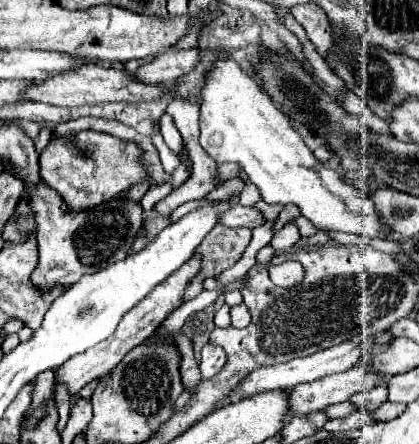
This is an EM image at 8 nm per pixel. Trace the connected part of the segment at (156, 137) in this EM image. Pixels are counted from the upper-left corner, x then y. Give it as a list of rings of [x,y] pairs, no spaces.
[[[155,132],[155,134],[151,136],[151,142],[153,142],[153,146],[155,146],[155,148],[159,152],[161,163],[163,164],[163,168],[166,173],[165,182],[163,182],[163,184],[171,184],[171,182],[169,182],[169,180],[171,180],[171,172],[173,172],[173,170],[175,170],[175,168],[179,166],[180,160],[168,148],[167,144],[165,144],[159,132]]]

